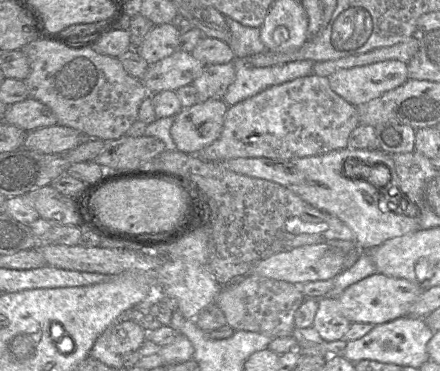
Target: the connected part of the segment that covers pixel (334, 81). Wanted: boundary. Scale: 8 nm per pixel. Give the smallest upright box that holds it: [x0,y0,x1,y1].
[328,60,408,106]

